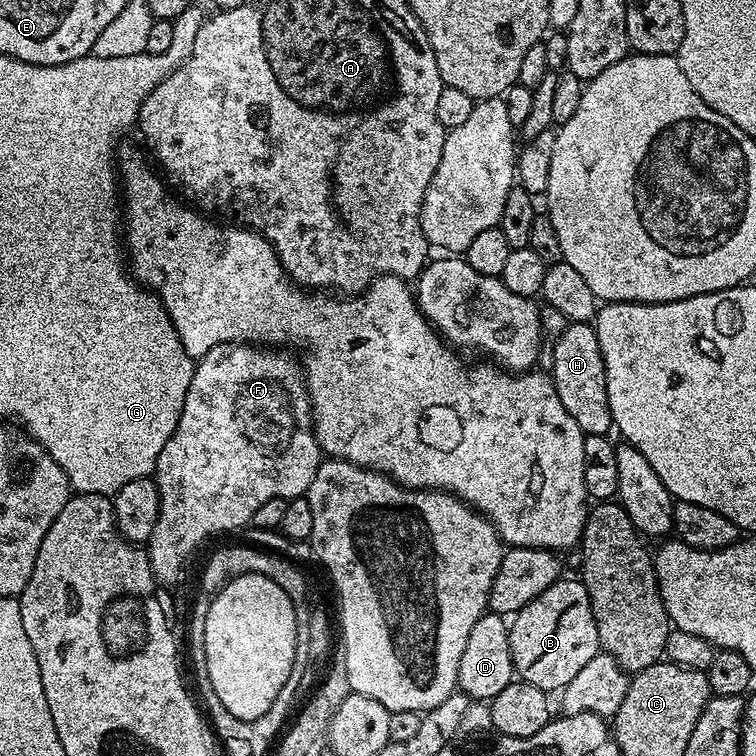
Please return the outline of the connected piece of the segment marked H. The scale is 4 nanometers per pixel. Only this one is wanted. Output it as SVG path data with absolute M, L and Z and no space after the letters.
M572 322L562 330L560 336L551 343L552 365L550 375L552 385L566 406L566 414L578 422L585 436L608 436L613 431L612 411L608 397L606 366L602 358L602 346L598 346L598 334L588 322Z

